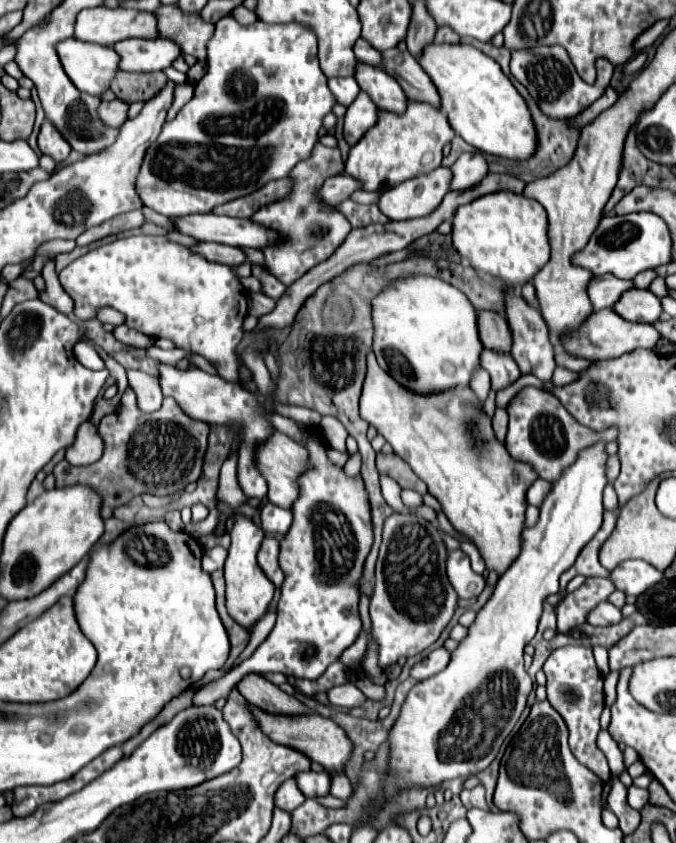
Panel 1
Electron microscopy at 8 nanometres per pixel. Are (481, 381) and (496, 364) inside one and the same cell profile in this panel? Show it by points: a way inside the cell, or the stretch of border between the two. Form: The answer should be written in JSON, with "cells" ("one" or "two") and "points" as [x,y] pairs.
{"cells":"two","points":[[479,366],[482,366],[490,374],[491,388]]}

